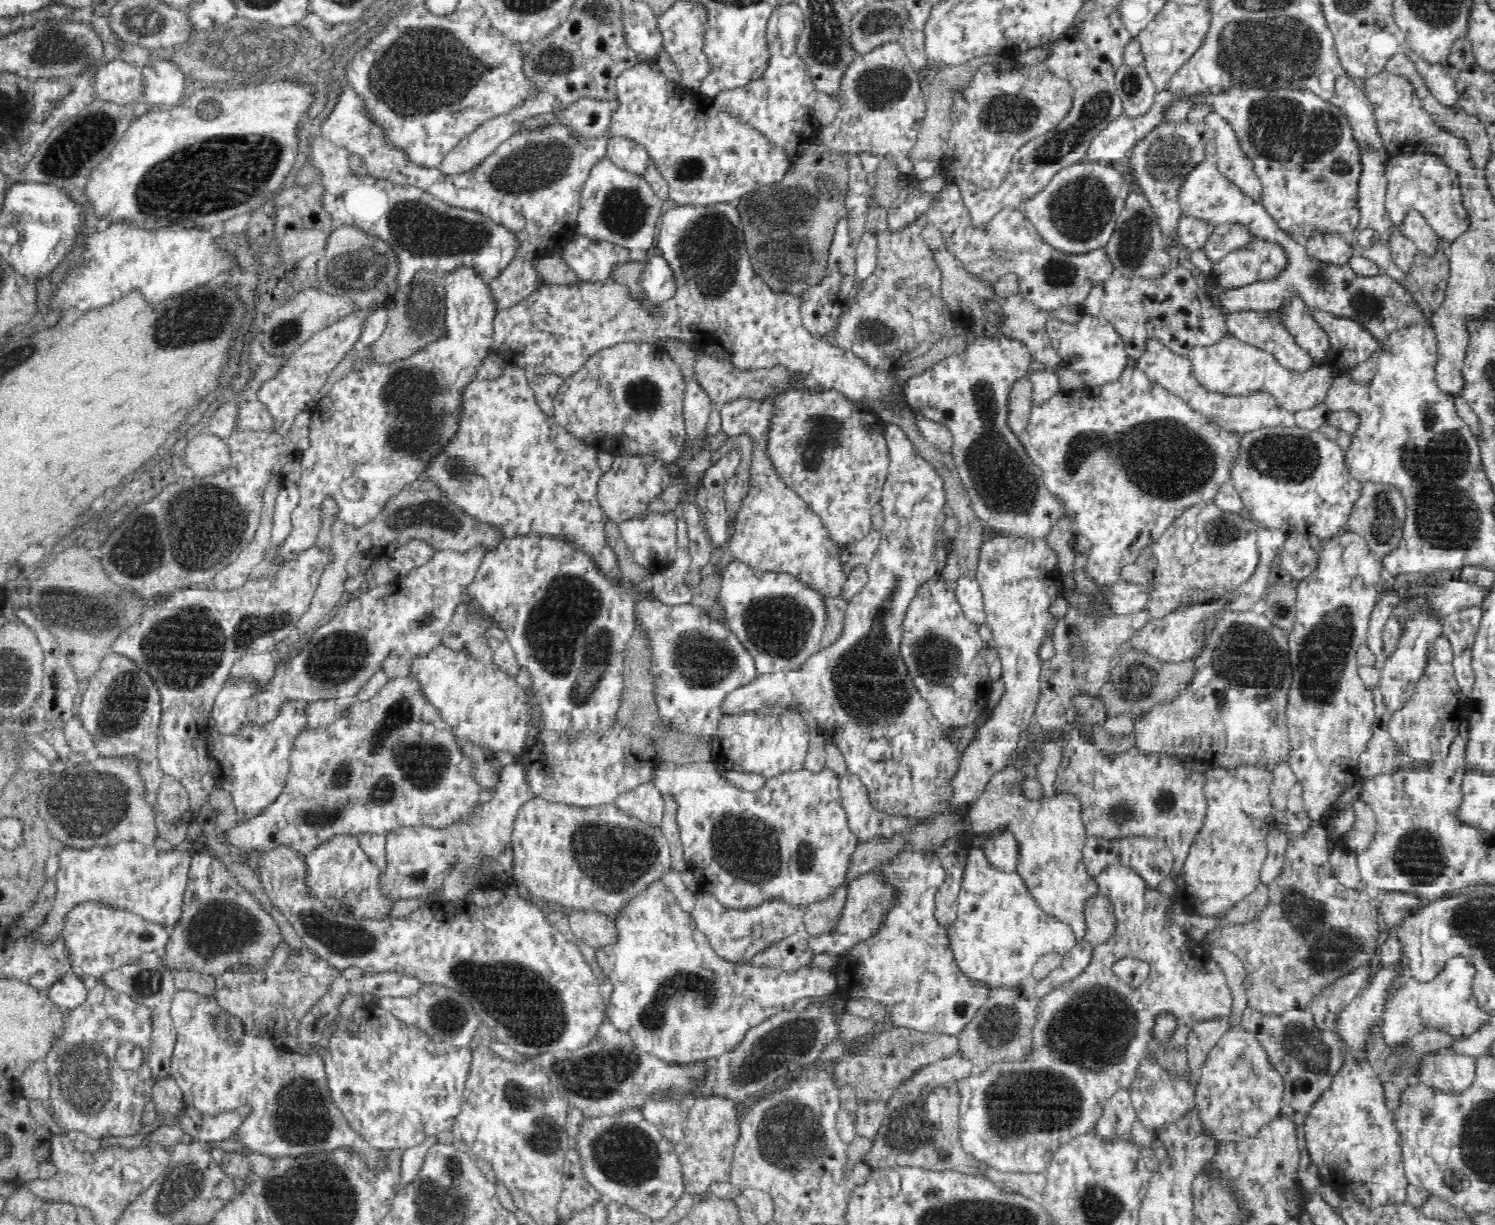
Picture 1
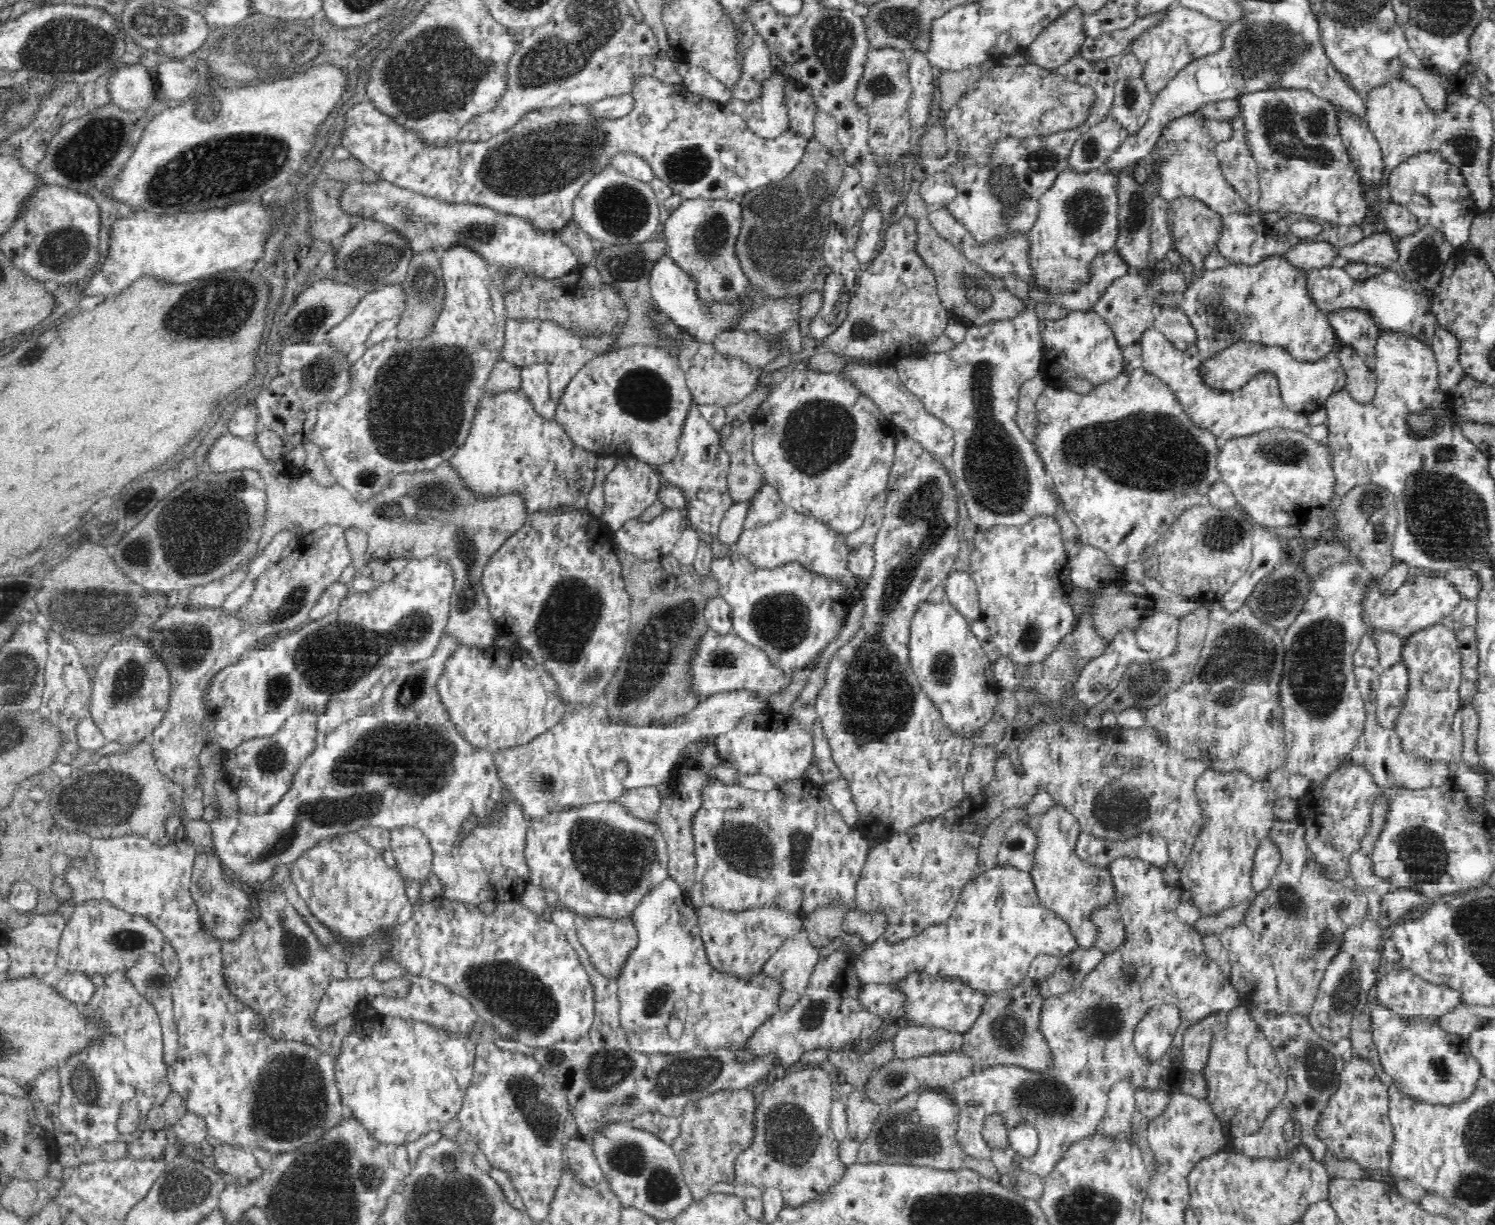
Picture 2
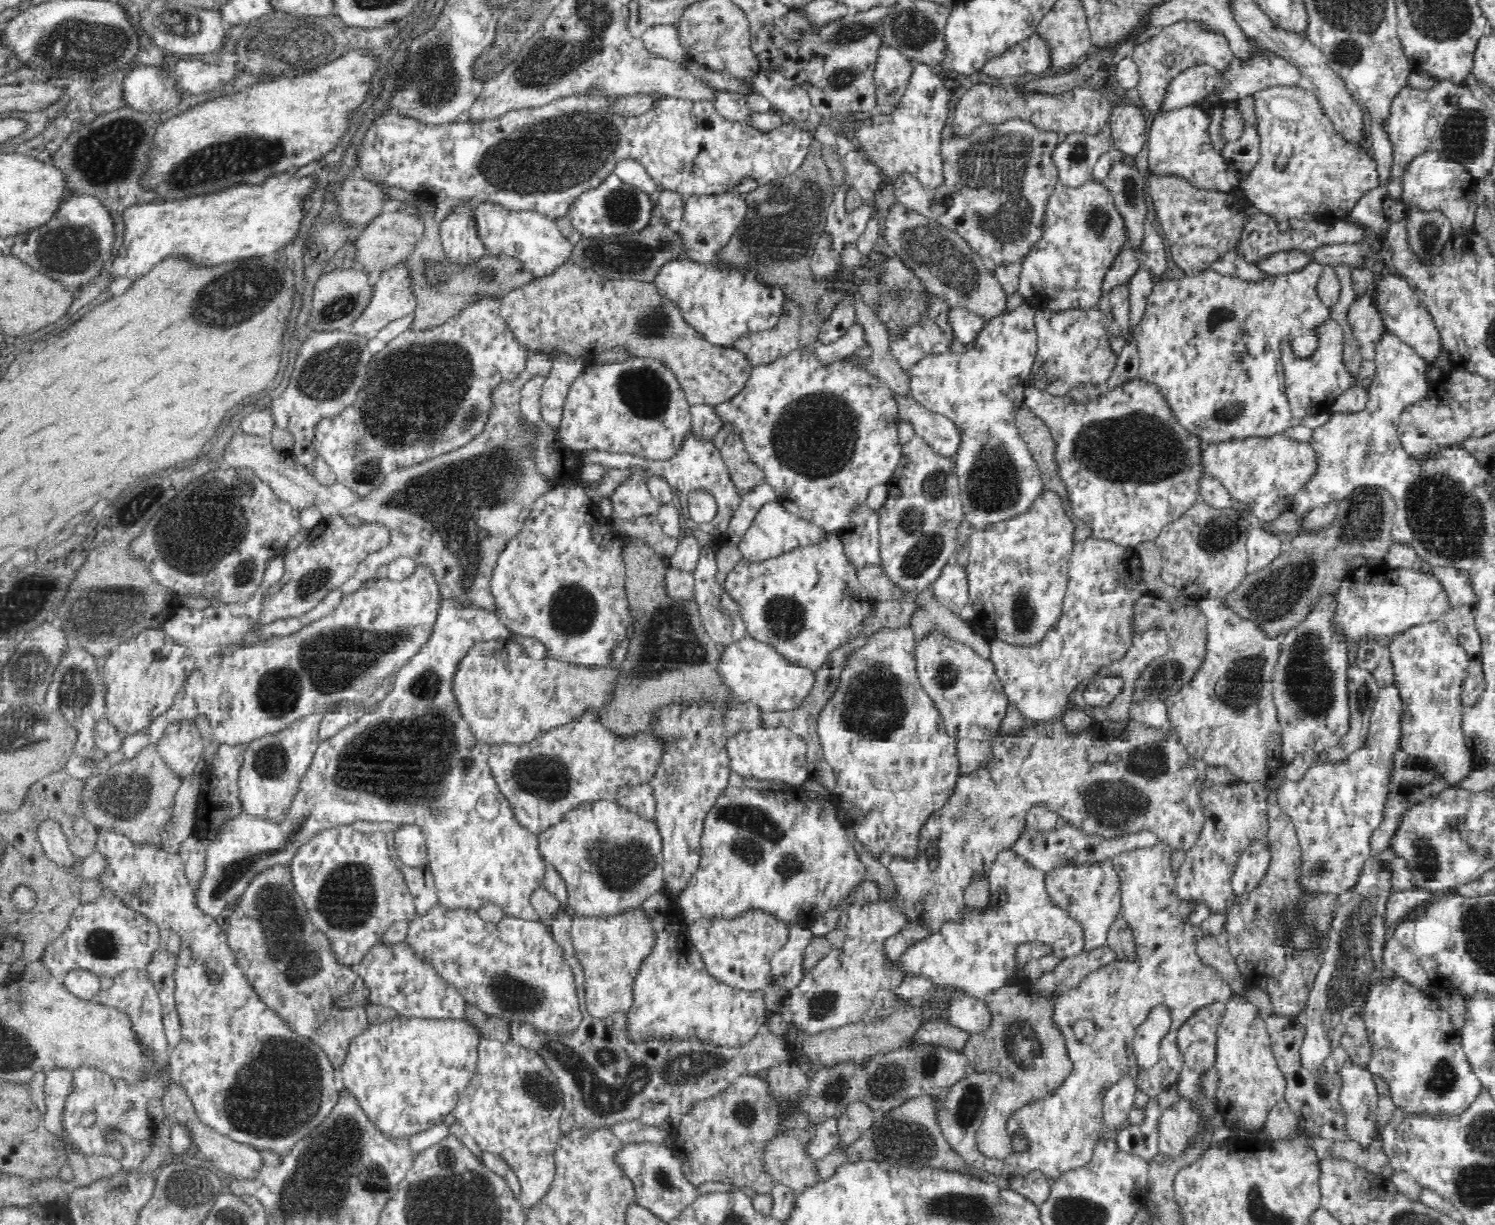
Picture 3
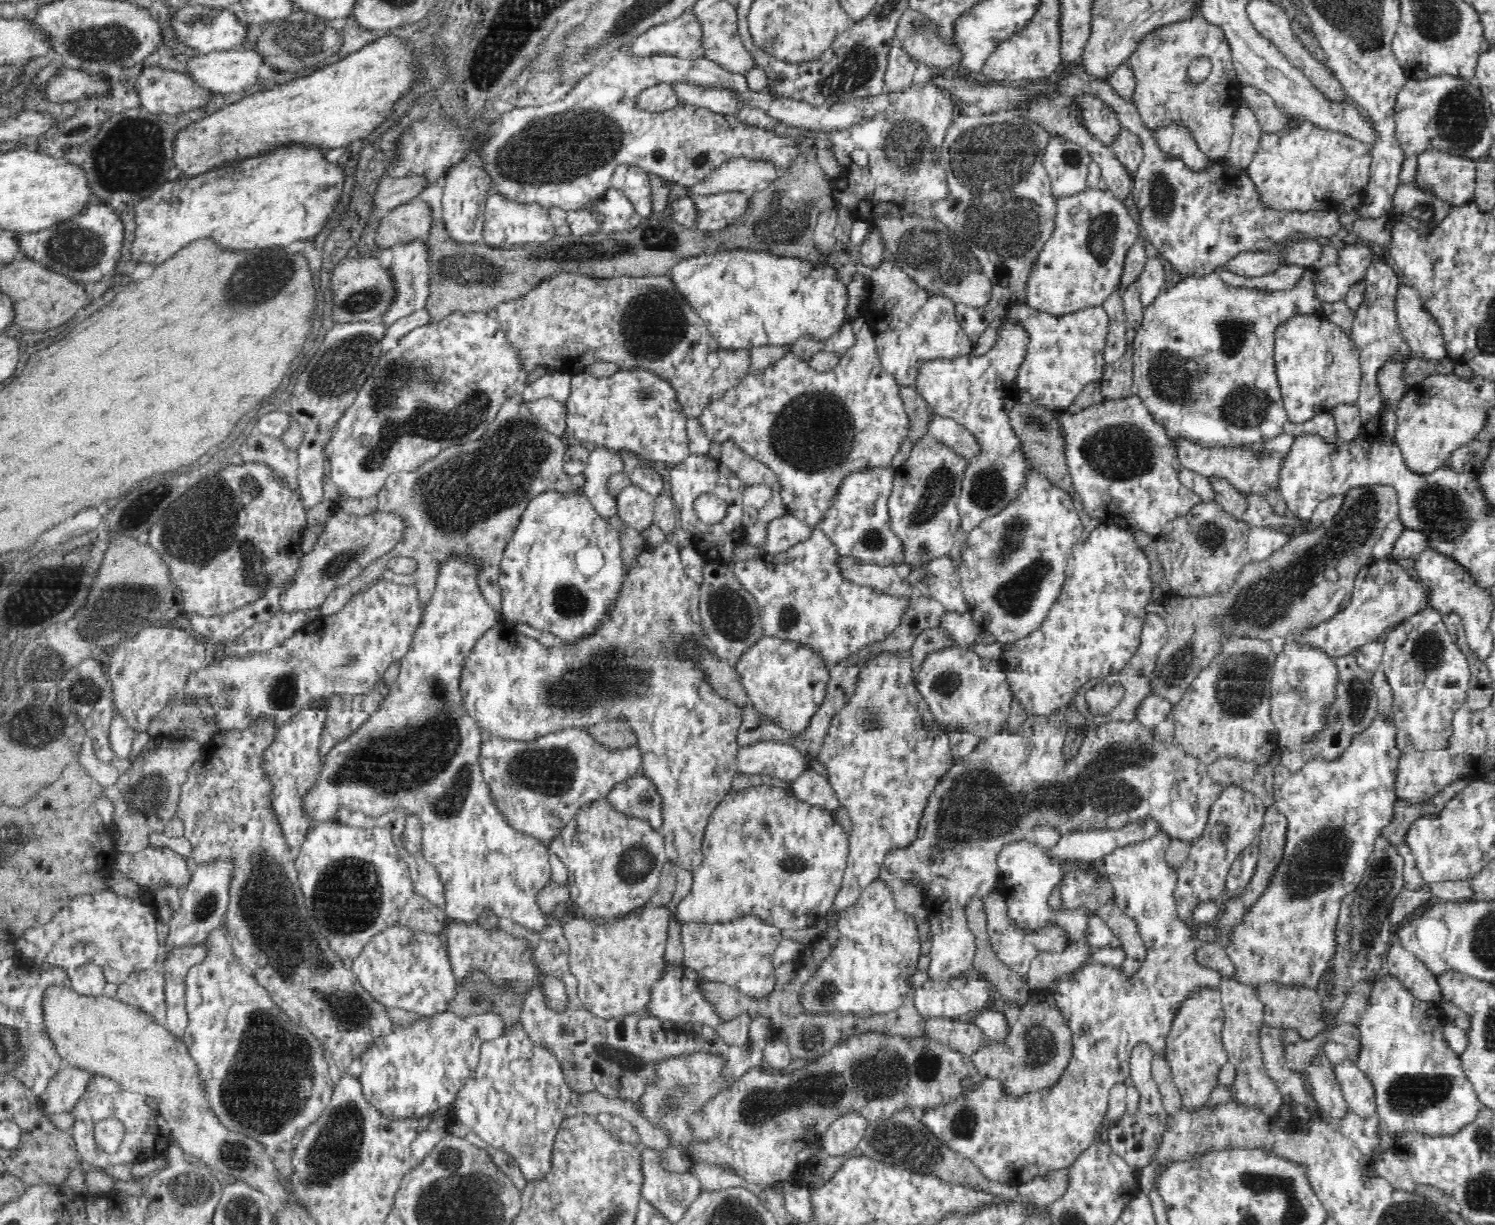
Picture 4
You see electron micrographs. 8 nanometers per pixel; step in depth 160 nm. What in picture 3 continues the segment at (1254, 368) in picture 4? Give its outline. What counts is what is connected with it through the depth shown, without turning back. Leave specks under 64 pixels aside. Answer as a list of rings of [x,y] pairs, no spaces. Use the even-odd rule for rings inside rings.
[[[1312,262],[1299,270],[1298,272],[1289,273],[1270,273],[1261,281],[1250,281],[1242,279],[1238,276],[1222,275],[1217,273],[1212,268],[1203,270],[1196,276],[1186,275],[1180,280],[1167,279],[1160,280],[1154,284],[1152,292],[1149,294],[1145,314],[1140,323],[1132,328],[1133,338],[1137,344],[1138,357],[1140,358],[1140,366],[1138,377],[1145,381],[1154,381],[1160,391],[1164,393],[1164,397],[1168,399],[1174,415],[1178,417],[1178,421],[1190,429],[1194,435],[1198,435],[1205,445],[1212,443],[1228,442],[1232,439],[1245,439],[1248,437],[1269,437],[1276,433],[1284,433],[1284,430],[1295,425],[1304,425],[1305,427],[1315,430],[1328,422],[1328,413],[1324,414],[1306,414],[1302,419],[1295,418],[1291,411],[1290,403],[1288,402],[1285,393],[1285,376],[1279,356],[1279,348],[1282,340],[1287,340],[1290,343],[1291,351],[1295,353],[1296,357],[1310,358],[1318,346],[1320,346],[1320,337],[1318,337],[1318,329],[1320,329],[1329,319],[1331,319],[1331,312],[1328,307],[1322,304],[1322,301],[1317,295],[1317,284],[1320,281],[1322,272],[1326,270],[1320,263]]]

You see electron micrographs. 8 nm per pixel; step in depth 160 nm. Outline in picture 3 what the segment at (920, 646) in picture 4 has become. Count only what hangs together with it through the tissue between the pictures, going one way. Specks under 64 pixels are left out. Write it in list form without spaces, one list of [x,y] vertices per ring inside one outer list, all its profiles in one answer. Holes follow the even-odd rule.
[[[932,591],[918,594],[914,603],[915,609],[909,624],[916,639],[932,629],[942,629],[950,633],[954,639],[970,645],[984,660],[991,659],[989,641],[976,632],[971,623],[954,614],[946,605],[939,603]]]

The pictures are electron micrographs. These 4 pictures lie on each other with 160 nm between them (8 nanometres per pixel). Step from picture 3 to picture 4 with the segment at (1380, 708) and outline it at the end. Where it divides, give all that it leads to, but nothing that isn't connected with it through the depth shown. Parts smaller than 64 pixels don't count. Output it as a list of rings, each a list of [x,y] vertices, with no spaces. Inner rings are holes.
[[[1378,713],[1370,727],[1356,736],[1345,754],[1333,761],[1317,759],[1308,762],[1298,772],[1290,772],[1281,762],[1273,768],[1275,804],[1273,805],[1288,819],[1284,858],[1272,878],[1272,884],[1261,900],[1248,914],[1244,924],[1237,927],[1226,953],[1238,967],[1234,980],[1252,986],[1278,981],[1284,986],[1301,984],[1314,989],[1320,984],[1321,976],[1335,949],[1335,924],[1339,904],[1361,881],[1364,866],[1374,848],[1381,830],[1395,817],[1393,804],[1396,772],[1403,753],[1396,742],[1398,731],[1392,715]]]

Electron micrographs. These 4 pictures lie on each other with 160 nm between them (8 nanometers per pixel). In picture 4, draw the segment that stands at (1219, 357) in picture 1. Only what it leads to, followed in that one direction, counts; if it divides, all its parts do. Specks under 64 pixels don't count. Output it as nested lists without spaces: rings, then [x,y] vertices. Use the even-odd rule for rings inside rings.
[[[1322,314],[1295,317],[1289,323],[1282,324],[1274,336],[1274,359],[1282,400],[1286,404],[1288,418],[1293,423],[1305,423],[1314,418],[1315,414],[1329,412],[1337,404],[1357,402],[1362,380],[1357,348],[1350,336],[1342,332],[1336,324],[1328,322]]]

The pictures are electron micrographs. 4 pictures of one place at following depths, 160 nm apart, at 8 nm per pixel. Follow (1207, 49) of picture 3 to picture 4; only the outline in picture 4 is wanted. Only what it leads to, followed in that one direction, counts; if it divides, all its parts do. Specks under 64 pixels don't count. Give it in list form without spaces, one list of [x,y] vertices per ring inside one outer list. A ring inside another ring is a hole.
[[[1192,16],[1147,35],[1128,59],[1136,77],[1134,94],[1130,97],[1138,108],[1140,119],[1148,129],[1182,121],[1190,127],[1196,143],[1204,154],[1222,160],[1230,150],[1233,135],[1233,110],[1241,102],[1239,94],[1243,84],[1237,79],[1231,50],[1223,30],[1201,16]],[[1205,58],[1211,72],[1206,82],[1189,84],[1187,70],[1190,63]]]

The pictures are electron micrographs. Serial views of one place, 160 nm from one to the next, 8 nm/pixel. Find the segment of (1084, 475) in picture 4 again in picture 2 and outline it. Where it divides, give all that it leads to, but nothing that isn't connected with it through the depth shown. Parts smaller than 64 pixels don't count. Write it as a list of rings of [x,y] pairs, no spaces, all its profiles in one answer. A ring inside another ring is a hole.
[[[1143,366],[1136,368],[1130,374],[1122,372],[1113,379],[1100,384],[1100,386],[1096,386],[1086,396],[1078,396],[1076,392],[1070,392],[1065,385],[1049,385],[1038,396],[1036,412],[1036,428],[1030,439],[1035,446],[1038,457],[1045,464],[1052,491],[1057,493],[1057,498],[1064,510],[1066,510],[1068,518],[1072,519],[1072,522],[1078,529],[1079,540],[1082,544],[1097,548],[1100,552],[1103,552],[1107,562],[1109,562],[1109,566],[1113,570],[1120,571],[1120,573],[1123,572],[1124,566],[1129,562],[1140,560],[1139,556],[1146,550],[1146,547],[1155,543],[1158,537],[1174,524],[1174,521],[1182,512],[1192,508],[1194,505],[1206,502],[1213,484],[1221,478],[1220,469],[1218,469],[1218,458],[1221,456],[1222,448],[1221,438],[1190,420],[1174,391],[1157,376],[1147,373]]]

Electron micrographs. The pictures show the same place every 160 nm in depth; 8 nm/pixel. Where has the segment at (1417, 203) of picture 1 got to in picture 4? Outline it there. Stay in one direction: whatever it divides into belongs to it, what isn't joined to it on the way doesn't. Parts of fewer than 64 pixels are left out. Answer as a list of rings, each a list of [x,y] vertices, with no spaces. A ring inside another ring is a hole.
[[[1436,150],[1421,152],[1417,158],[1416,189],[1426,191],[1434,199],[1450,205],[1451,209],[1464,207],[1475,198],[1475,169],[1476,162],[1465,156],[1450,155]]]

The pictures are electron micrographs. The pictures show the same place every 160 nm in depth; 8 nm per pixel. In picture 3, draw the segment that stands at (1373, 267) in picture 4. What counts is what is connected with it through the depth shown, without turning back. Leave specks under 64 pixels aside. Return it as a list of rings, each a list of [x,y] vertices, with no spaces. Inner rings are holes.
[[[1373,282],[1369,289],[1362,296],[1358,296],[1346,311],[1346,323],[1362,353],[1360,379],[1366,389],[1371,386],[1371,380],[1375,375],[1375,342],[1384,332],[1387,332],[1380,312],[1369,297],[1372,287]]]

